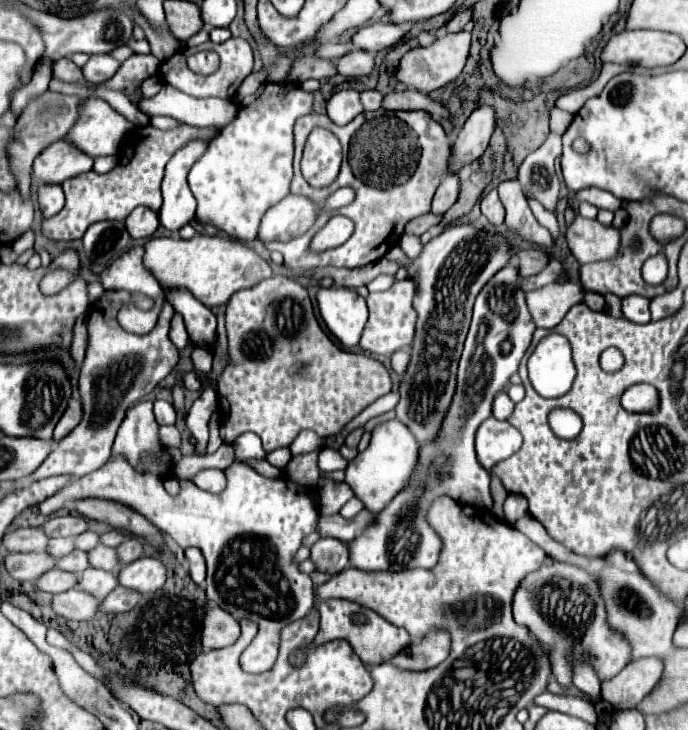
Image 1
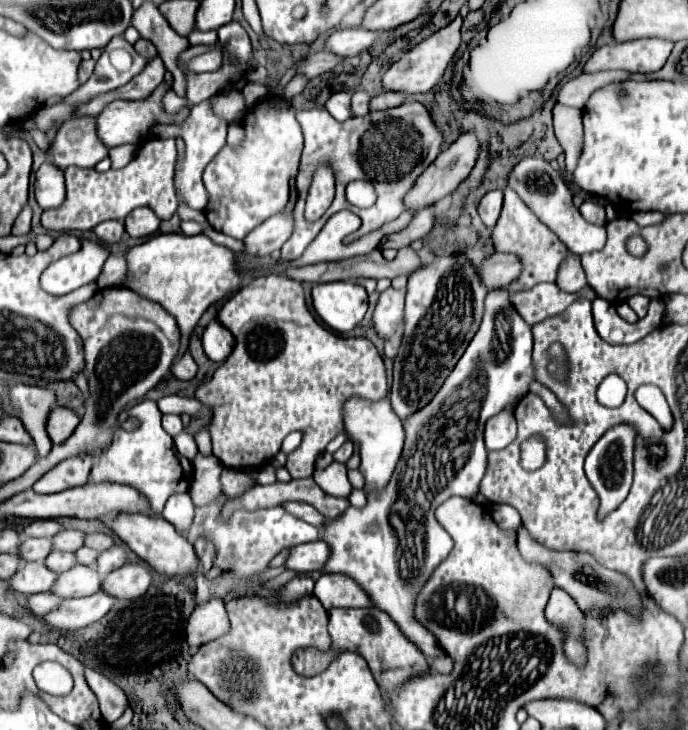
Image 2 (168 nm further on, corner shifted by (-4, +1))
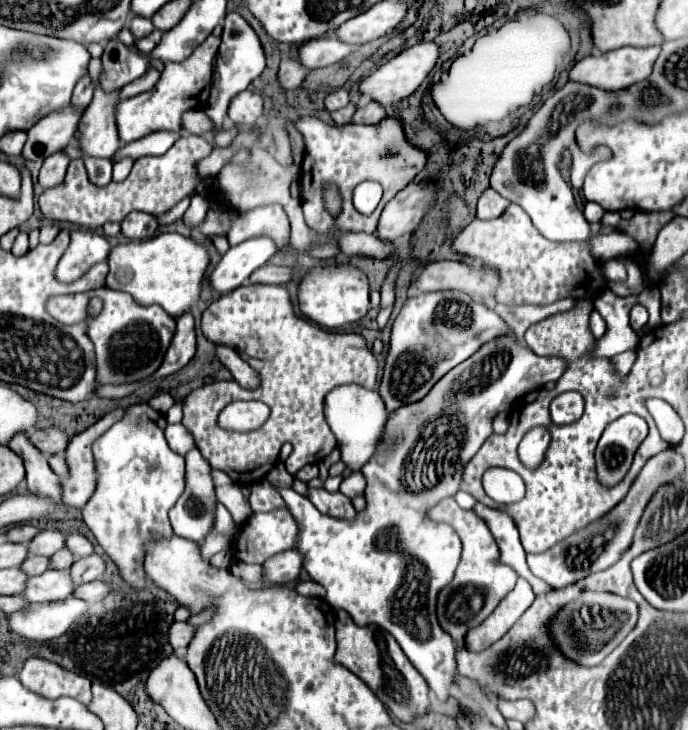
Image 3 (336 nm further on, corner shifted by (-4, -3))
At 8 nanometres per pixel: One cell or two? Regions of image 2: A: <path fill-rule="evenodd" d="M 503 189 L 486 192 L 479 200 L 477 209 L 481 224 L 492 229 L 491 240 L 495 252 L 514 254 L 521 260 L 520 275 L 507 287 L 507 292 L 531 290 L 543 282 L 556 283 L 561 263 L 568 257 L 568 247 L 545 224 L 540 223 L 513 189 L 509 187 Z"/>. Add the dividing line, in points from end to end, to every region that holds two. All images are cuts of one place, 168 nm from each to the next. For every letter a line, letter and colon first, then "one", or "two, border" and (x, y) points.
A: two, border (503, 190), (502, 206), (493, 229)

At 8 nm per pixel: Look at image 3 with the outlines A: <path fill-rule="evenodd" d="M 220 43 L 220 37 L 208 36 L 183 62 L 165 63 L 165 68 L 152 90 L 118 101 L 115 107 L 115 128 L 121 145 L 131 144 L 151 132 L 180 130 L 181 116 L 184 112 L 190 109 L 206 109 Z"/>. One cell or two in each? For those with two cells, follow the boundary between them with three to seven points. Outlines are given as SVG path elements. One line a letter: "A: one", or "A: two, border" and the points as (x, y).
A: one

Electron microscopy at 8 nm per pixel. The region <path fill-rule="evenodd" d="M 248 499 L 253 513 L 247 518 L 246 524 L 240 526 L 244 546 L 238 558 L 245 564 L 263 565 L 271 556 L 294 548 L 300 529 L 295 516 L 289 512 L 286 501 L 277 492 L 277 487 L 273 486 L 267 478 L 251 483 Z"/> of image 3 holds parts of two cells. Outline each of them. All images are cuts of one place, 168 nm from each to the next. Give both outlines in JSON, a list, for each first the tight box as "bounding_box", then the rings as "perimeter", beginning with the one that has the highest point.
[{"bounding_box":[248,478,288,513],"perimeter":[[[267,478],[251,483],[248,499],[253,513],[288,509],[286,501],[277,492],[277,487],[273,486]]]},{"bounding_box":[238,509,300,565],"perimeter":[[[289,509],[252,513],[240,529],[244,546],[238,558],[249,565],[263,565],[271,556],[291,550],[296,546],[300,533]]]}]

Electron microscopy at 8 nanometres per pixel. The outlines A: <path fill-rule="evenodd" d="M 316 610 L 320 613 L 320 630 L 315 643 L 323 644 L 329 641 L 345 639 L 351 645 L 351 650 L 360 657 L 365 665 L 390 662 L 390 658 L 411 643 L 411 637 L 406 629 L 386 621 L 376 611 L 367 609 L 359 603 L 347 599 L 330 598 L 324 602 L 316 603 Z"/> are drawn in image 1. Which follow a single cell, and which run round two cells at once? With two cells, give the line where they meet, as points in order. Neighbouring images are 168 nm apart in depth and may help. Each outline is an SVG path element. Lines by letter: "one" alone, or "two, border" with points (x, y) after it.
A: one

